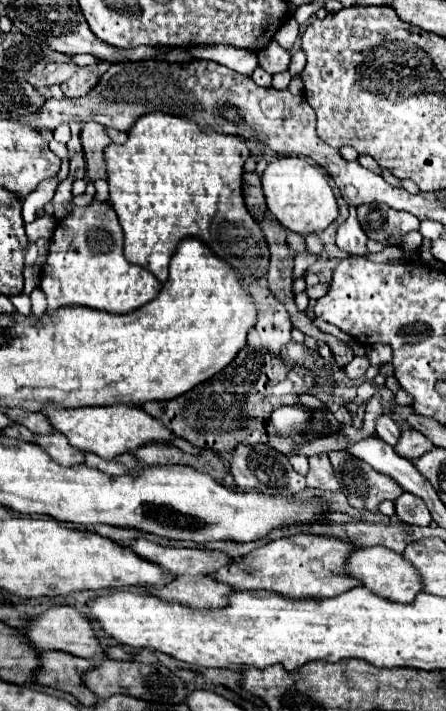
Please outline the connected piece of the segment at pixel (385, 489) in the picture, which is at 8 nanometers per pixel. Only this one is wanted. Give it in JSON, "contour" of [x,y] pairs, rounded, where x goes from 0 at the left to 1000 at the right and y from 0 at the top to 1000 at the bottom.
{"contour":[[[742,634],[738,646],[751,660],[751,671],[765,677],[765,691],[791,713],[841,719],[859,702],[886,705],[899,696],[895,685],[886,685],[877,674],[832,662],[832,657],[809,646],[791,646],[774,634]]]}

